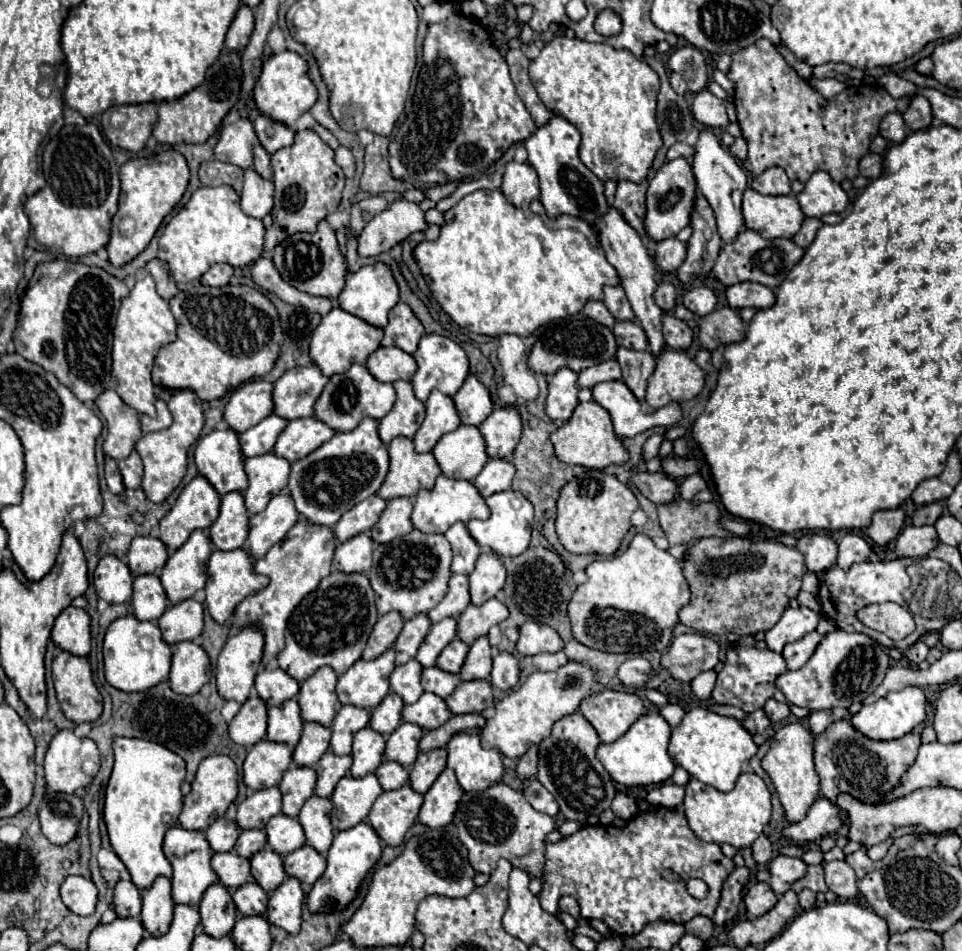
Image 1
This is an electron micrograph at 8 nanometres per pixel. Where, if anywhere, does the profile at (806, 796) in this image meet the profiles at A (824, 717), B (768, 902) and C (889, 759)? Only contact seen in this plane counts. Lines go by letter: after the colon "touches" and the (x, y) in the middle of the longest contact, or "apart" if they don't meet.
A: touches (809, 730)
B: apart
C: touches (814, 766)

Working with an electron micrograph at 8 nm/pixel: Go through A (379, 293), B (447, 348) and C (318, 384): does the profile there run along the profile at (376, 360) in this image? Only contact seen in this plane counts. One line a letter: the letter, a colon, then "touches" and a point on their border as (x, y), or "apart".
A: apart
B: touches (416, 368)
C: apart

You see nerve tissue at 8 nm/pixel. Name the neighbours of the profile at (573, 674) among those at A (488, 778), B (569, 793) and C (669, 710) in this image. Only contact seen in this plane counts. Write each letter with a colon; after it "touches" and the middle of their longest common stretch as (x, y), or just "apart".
A: touches (489, 747)
B: touches (554, 724)
C: apart

